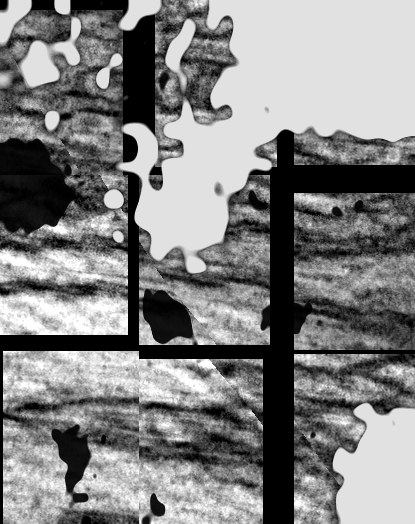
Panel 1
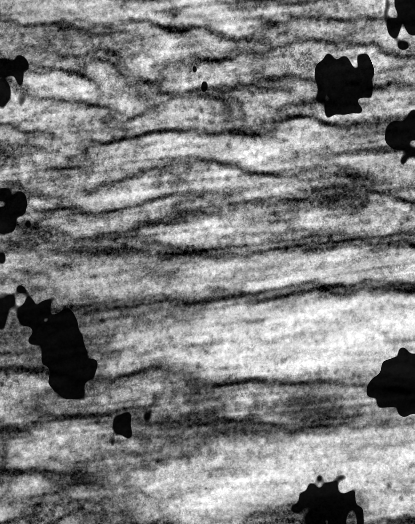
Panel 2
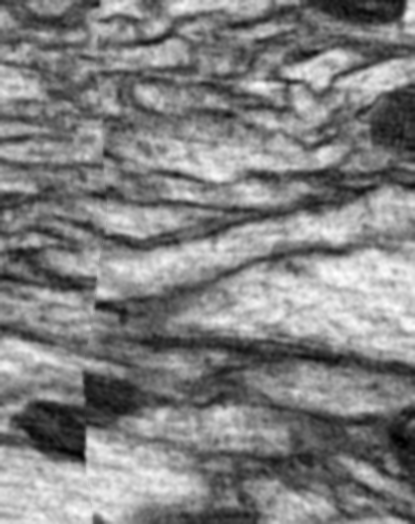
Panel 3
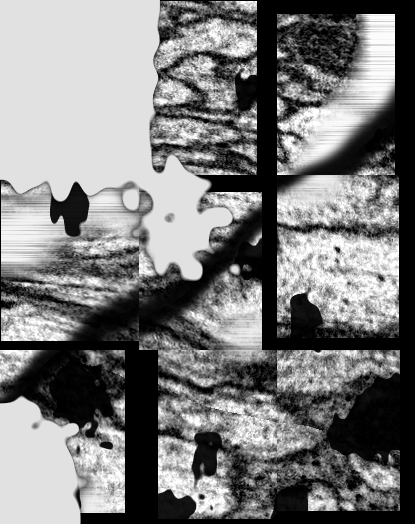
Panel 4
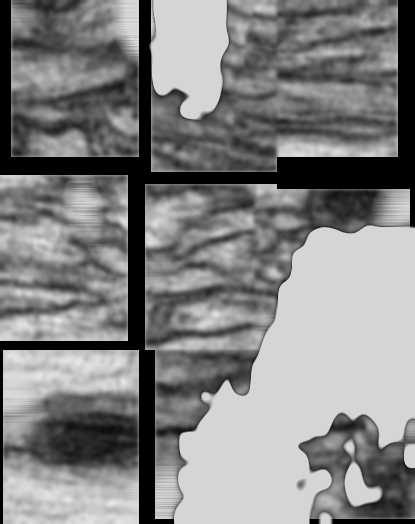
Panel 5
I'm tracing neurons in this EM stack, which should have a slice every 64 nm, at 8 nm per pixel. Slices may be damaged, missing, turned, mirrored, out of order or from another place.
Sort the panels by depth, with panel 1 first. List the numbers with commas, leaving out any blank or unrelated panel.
1, 2, 5, 4, 3

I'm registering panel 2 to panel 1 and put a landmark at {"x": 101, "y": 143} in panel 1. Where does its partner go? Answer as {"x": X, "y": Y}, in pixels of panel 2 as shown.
{"x": 287, "y": 150}

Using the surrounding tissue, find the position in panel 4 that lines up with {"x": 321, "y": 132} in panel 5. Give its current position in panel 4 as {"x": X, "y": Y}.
{"x": 60, "y": 303}

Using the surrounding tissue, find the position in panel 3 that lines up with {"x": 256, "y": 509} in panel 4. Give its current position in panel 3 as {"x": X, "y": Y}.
{"x": 235, "y": 496}

